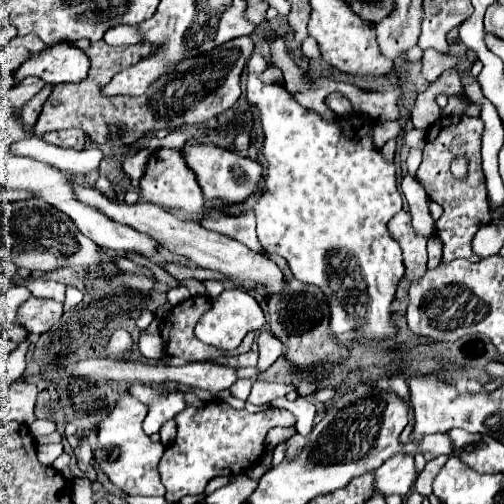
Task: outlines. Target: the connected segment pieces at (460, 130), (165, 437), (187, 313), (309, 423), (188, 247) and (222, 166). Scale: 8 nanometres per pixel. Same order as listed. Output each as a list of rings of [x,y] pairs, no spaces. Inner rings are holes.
[[[442,116],[426,132],[424,160],[416,172],[416,178],[428,190],[430,200],[438,202],[444,208],[442,218],[436,222],[436,236],[442,240],[442,246],[444,246],[442,262],[452,262],[456,258],[468,258],[472,262],[478,262],[480,256],[476,256],[472,252],[474,234],[478,232],[480,226],[486,226],[492,222],[490,202],[488,202],[488,194],[486,194],[486,180],[484,180],[484,172],[482,172],[480,148],[483,130],[484,122],[480,118]],[[458,154],[464,154],[470,158],[466,180],[456,180],[450,174],[450,162]]]
[[[168,420],[168,422],[162,424],[160,438],[162,438],[162,444],[164,446],[170,446],[174,442],[174,438],[176,438],[176,422],[174,420]]]
[[[202,296],[188,298],[176,306],[172,306],[170,314],[162,324],[168,324],[162,332],[162,340],[166,344],[168,356],[180,356],[190,362],[200,360],[214,360],[226,352],[216,350],[212,346],[206,346],[194,336],[194,326],[206,314],[210,300]]]
[[[281,397],[273,400],[269,405],[291,412],[296,418],[295,428],[297,432],[305,437],[309,435],[314,425],[313,421],[317,414],[317,409],[308,398],[297,397],[291,401]]]
[[[74,184],[74,192],[78,194],[78,200],[84,204],[90,204],[94,208],[98,208],[100,212],[104,212],[108,218],[126,224],[142,234],[150,234],[162,248],[168,248],[172,254],[184,256],[188,260],[192,260],[196,266],[202,268],[210,268],[210,270],[218,270],[222,274],[226,274],[226,278],[232,280],[256,280],[260,282],[270,294],[280,294],[282,288],[286,286],[284,278],[282,278],[282,270],[270,262],[264,254],[256,254],[252,252],[248,246],[242,246],[240,242],[226,238],[224,234],[206,230],[204,226],[200,226],[198,222],[190,220],[190,218],[176,218],[174,214],[166,212],[162,206],[152,204],[152,202],[136,202],[136,204],[124,204],[124,202],[110,202],[106,200],[96,188],[86,188],[80,184]]]
[[[186,144],[182,148],[182,156],[188,164],[188,168],[196,174],[196,180],[204,192],[204,198],[208,200],[226,200],[228,204],[238,204],[244,198],[248,198],[252,194],[252,190],[256,188],[260,176],[262,176],[262,168],[256,160],[244,158],[232,150],[220,148],[216,144]]]

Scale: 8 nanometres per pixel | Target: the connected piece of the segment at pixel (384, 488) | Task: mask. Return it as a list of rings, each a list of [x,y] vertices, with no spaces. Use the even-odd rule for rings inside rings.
[[[394,454],[388,462],[384,462],[376,470],[376,482],[374,492],[388,494],[400,494],[404,496],[412,484],[416,482],[416,466],[414,466],[414,454]]]

